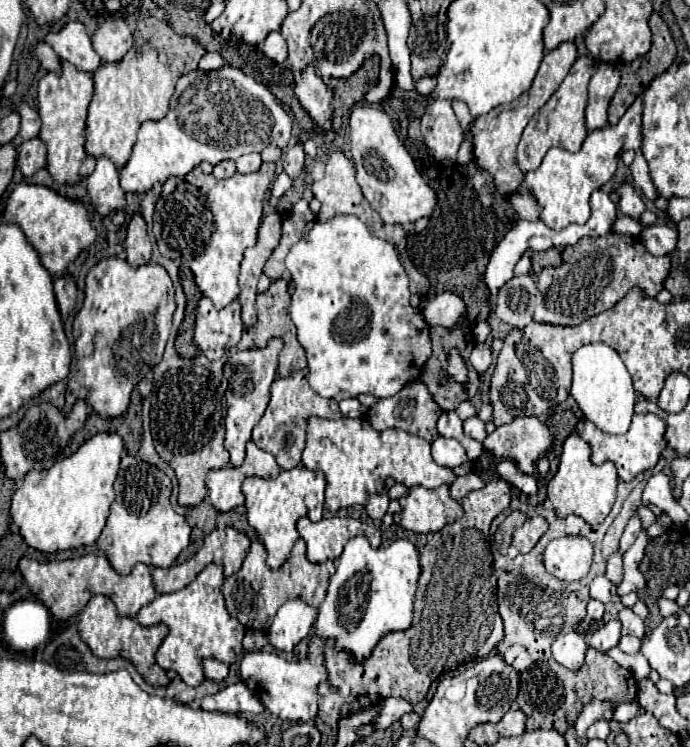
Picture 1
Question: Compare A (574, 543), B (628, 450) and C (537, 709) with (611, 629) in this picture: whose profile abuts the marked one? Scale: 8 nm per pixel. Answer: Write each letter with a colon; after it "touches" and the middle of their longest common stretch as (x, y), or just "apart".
A: apart
B: apart
C: touches (598, 650)

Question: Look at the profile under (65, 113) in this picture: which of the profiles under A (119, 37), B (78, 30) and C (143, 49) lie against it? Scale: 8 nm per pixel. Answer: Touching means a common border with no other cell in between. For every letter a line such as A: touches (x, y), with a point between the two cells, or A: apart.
A: apart
B: touches (76, 67)
C: touches (86, 119)

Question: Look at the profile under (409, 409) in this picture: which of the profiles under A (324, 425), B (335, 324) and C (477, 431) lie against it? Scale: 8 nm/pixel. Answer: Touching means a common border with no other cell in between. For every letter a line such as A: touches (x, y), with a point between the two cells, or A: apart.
A: touches (396, 428)
B: touches (393, 394)
C: apart

